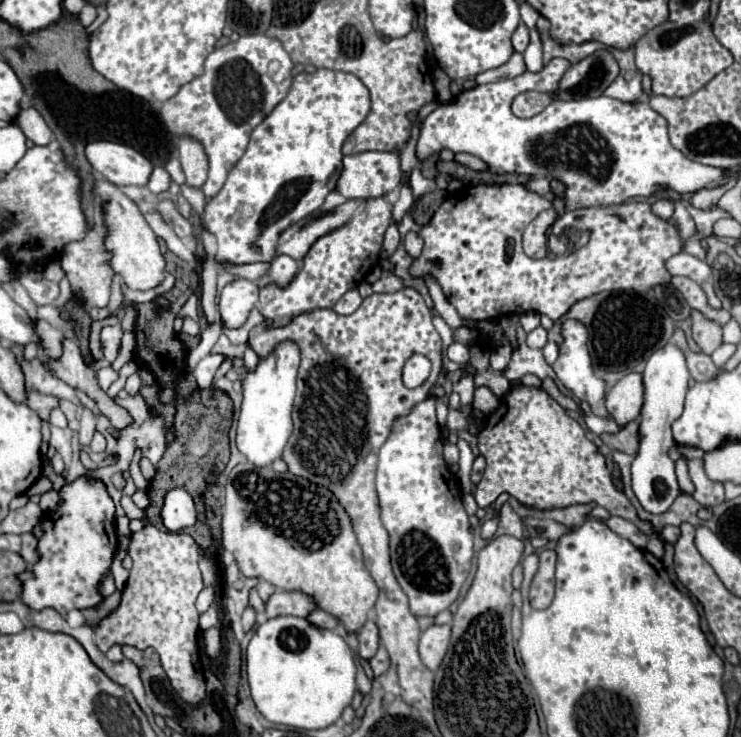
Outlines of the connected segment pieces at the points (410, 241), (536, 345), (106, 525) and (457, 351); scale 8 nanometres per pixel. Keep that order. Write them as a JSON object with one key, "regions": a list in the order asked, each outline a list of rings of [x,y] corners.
{"regions":[[[[412,231],[406,233],[406,237],[404,237],[404,247],[406,247],[406,251],[408,251],[410,257],[418,257],[420,251],[422,251],[422,245],[424,245],[424,241],[422,241],[420,235],[416,235],[416,233],[412,233]]],[[[538,327],[538,329],[530,331],[528,337],[526,337],[526,345],[530,349],[542,349],[546,345],[546,329],[544,327]]],[[[80,477],[74,483],[64,485],[60,495],[60,507],[50,513],[60,517],[46,517],[32,531],[38,539],[38,551],[42,559],[34,563],[28,571],[24,571],[20,579],[24,585],[22,601],[28,607],[54,607],[60,615],[66,615],[70,609],[96,607],[102,601],[96,585],[104,579],[104,573],[110,571],[110,563],[118,545],[118,535],[114,527],[114,501],[110,499],[102,483],[90,483]]],[[[454,341],[448,349],[446,349],[446,355],[448,355],[448,359],[450,361],[454,361],[454,363],[466,363],[468,359],[470,359],[470,353],[468,353],[468,347],[466,345],[462,345],[462,343],[458,343],[458,341]]]]}

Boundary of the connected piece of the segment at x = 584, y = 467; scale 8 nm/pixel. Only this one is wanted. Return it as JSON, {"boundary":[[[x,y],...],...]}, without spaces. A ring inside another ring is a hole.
{"boundary":[[[516,385],[508,395],[504,395],[500,407],[488,417],[488,423],[478,433],[478,447],[480,455],[486,459],[482,481],[474,493],[480,507],[494,503],[500,493],[510,493],[526,507],[536,509],[568,507],[594,501],[608,509],[610,515],[638,523],[638,527],[650,539],[646,549],[658,559],[664,555],[666,541],[678,541],[678,527],[664,527],[662,539],[650,533],[650,523],[640,521],[634,505],[614,487],[604,455],[586,437],[584,429],[542,389]],[[494,417],[500,417],[500,421],[494,421]]]}

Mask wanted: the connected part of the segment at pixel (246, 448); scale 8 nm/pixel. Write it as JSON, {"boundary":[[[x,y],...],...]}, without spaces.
{"boundary":[[[280,343],[268,359],[260,361],[256,371],[244,375],[244,401],[238,419],[238,449],[256,467],[268,467],[282,457],[282,451],[292,435],[292,403],[296,393],[296,373],[300,351],[296,343]]]}

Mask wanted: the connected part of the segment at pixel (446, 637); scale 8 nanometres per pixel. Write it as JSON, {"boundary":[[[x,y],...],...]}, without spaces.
{"boundary":[[[432,625],[422,633],[420,639],[420,657],[422,663],[436,671],[446,655],[446,649],[450,645],[450,625]]]}

